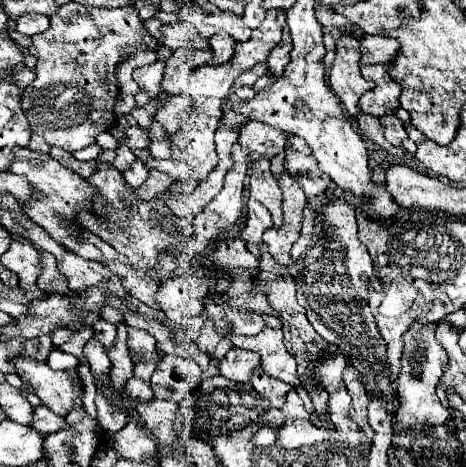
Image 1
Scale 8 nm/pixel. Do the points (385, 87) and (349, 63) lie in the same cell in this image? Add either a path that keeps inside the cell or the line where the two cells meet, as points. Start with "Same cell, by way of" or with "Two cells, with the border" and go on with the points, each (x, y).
Two cells, with the border (361, 66), (362, 75), (367, 80), (374, 81), (375, 83), (374, 89), (362, 95), (361, 100), (359, 100), (358, 107), (360, 107), (361, 113)

